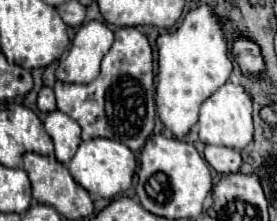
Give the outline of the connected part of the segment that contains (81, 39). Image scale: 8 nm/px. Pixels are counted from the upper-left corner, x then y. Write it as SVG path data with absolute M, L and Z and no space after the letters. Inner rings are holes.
M90 21L78 29L68 55L56 69L56 79L66 83L90 83L98 77L100 61L108 53L114 33L98 21Z

